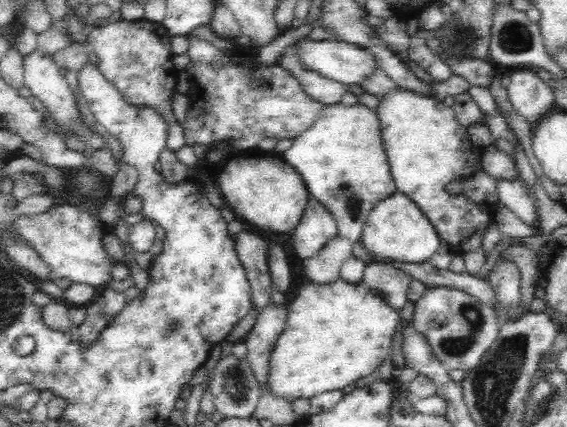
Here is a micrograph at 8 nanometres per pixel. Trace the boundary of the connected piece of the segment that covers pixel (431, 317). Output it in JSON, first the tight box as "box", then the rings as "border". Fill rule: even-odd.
{"box":[412,287,500,371],"border":[[[427,287],[423,296],[416,300],[413,309],[415,314],[412,326],[427,339],[433,355],[448,371],[475,368],[483,354],[495,342],[500,328],[496,314],[489,304],[456,288]]]}

